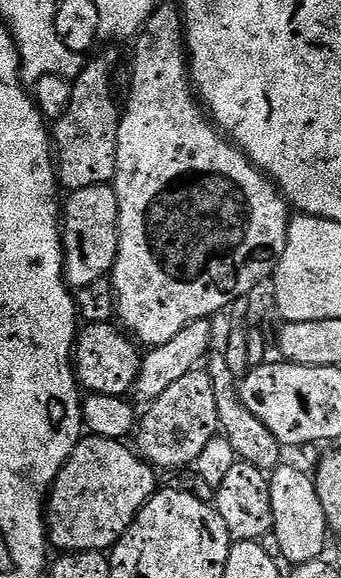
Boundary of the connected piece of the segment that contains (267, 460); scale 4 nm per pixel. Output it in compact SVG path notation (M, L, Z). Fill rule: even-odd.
M212 332L210 335L212 346L208 349L205 360L205 369L208 377L211 378L211 388L215 395L218 427L230 442L233 454L240 461L253 465L264 472L272 471L282 461L281 452L283 452L283 446L271 434L270 428L263 425L258 416L252 414L251 410L247 410L247 406L242 404L237 387L237 376L229 370L222 348L214 345L219 340L225 340L223 334L214 334Z

